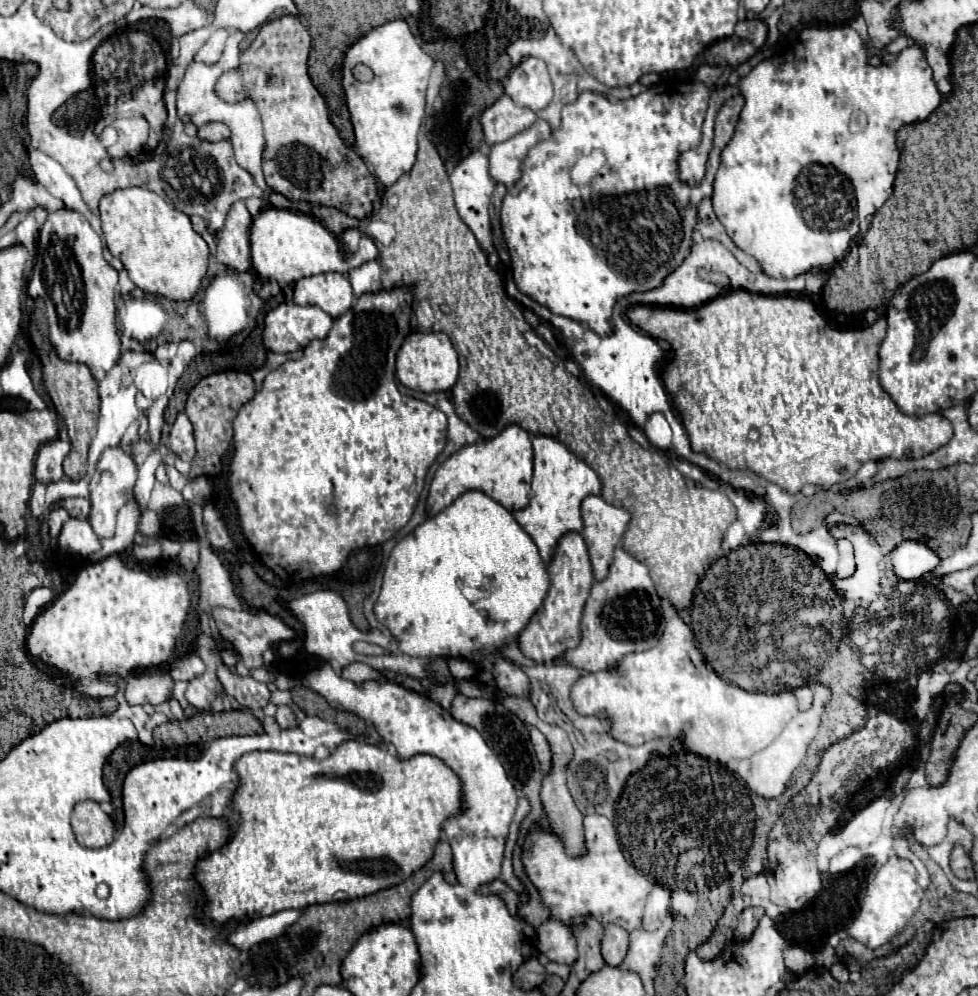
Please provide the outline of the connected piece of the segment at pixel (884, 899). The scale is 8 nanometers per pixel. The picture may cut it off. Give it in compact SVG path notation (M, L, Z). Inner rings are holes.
M891 858L875 876L875 880L867 886L867 894L861 904L861 912L849 926L849 936L863 942L869 948L879 948L889 942L897 932L901 932L907 922L913 918L919 902L923 898L923 890L917 884L917 872L909 860Z

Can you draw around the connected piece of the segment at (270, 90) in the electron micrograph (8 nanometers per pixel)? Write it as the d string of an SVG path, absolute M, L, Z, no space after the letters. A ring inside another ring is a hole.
M283 16L283 18L277 18L277 20L271 20L271 22L267 22L267 24L263 24L261 26L261 30L259 30L259 34L257 34L257 38L251 42L251 46L241 54L241 70L239 72L225 72L219 80L217 80L217 86L215 86L215 90L219 92L219 96L223 98L223 100L227 100L227 102L231 102L231 98L235 96L235 98L243 98L243 96L249 96L249 98L253 98L255 100L255 104L257 104L257 108L259 108L259 112L261 112L261 118L263 118L263 130L265 130L265 152L263 152L263 172L265 172L265 180L267 180L267 186L271 188L271 190L275 190L275 192L283 192L283 196L287 196L289 200L307 200L307 202L311 202L311 204L323 204L323 206L333 206L333 208L337 208L337 210L341 210L341 212L345 212L347 216L353 216L353 218L357 218L357 220L365 220L365 218L369 218L371 214L373 214L373 206L375 206L375 200L377 200L377 196L379 196L379 190L383 190L383 186L377 182L377 178L375 176L371 176L371 172L367 170L367 166L365 166L365 162L363 162L363 158L355 152L355 150L351 150L349 146L345 146L345 142L341 140L341 136L339 136L339 132L337 132L337 128L329 122L329 112L327 112L327 104L325 104L325 100L321 98L321 94L317 92L317 88L313 86L313 82L311 82L311 78L309 78L309 74L307 74L307 54L309 54L309 46L311 46L311 36L309 36L309 30L301 24L301 20L297 18L297 16ZM283 178L287 178L287 182L291 182L291 194L285 194L285 190L289 190L289 184L285 182L283 184Z

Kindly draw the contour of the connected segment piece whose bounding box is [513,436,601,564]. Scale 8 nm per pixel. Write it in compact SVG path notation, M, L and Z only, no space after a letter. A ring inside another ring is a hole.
M535 436L533 452L535 452L535 458L533 458L535 470L533 470L533 484L531 484L531 500L527 508L515 510L513 516L537 544L543 562L549 564L553 550L557 546L557 540L565 532L583 530L579 506L585 496L601 492L601 482L597 474L591 470L591 466L587 466L587 462L577 458L563 442L559 442L553 436Z

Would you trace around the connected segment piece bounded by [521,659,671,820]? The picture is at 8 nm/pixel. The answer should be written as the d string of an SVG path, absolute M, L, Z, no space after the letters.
M556 659L553 662L537 664L537 666L523 666L521 670L529 676L529 700L535 704L537 716L547 724L561 726L573 744L575 756L567 770L567 786L575 800L575 806L583 816L587 814L601 814L611 820L615 820L615 802L619 800L619 794L623 790L623 782L633 772L639 772L651 754L671 754L665 740L653 740L643 746L629 746L623 742L617 742L609 736L609 722L595 716L581 716L575 712L569 690L575 684L575 680L581 676L581 672L573 666L565 666L564 660Z

